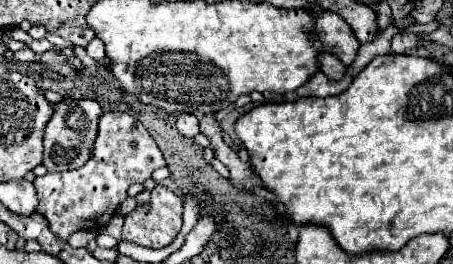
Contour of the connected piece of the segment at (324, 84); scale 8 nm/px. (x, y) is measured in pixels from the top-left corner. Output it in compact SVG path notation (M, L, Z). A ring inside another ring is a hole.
M317 71L305 85L297 89L299 97L331 97L343 93L351 85L353 77L345 75L341 81L331 81L325 73Z

